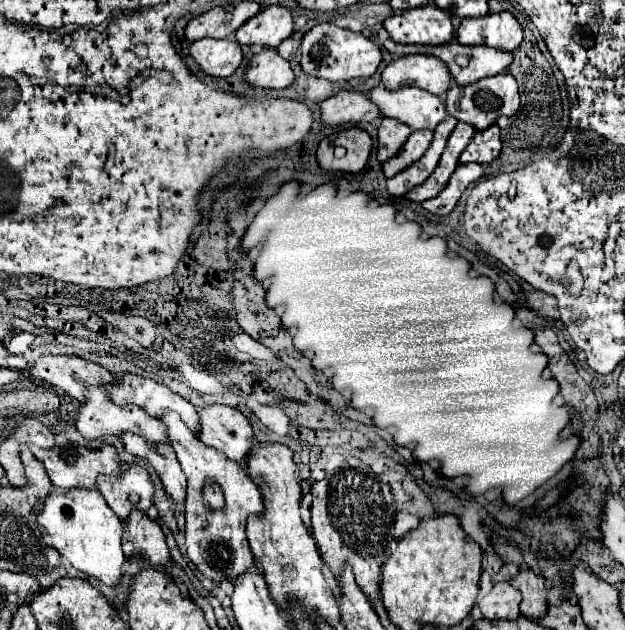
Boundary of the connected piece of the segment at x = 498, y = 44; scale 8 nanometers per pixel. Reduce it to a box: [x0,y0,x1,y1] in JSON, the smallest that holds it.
[456,11,522,51]

